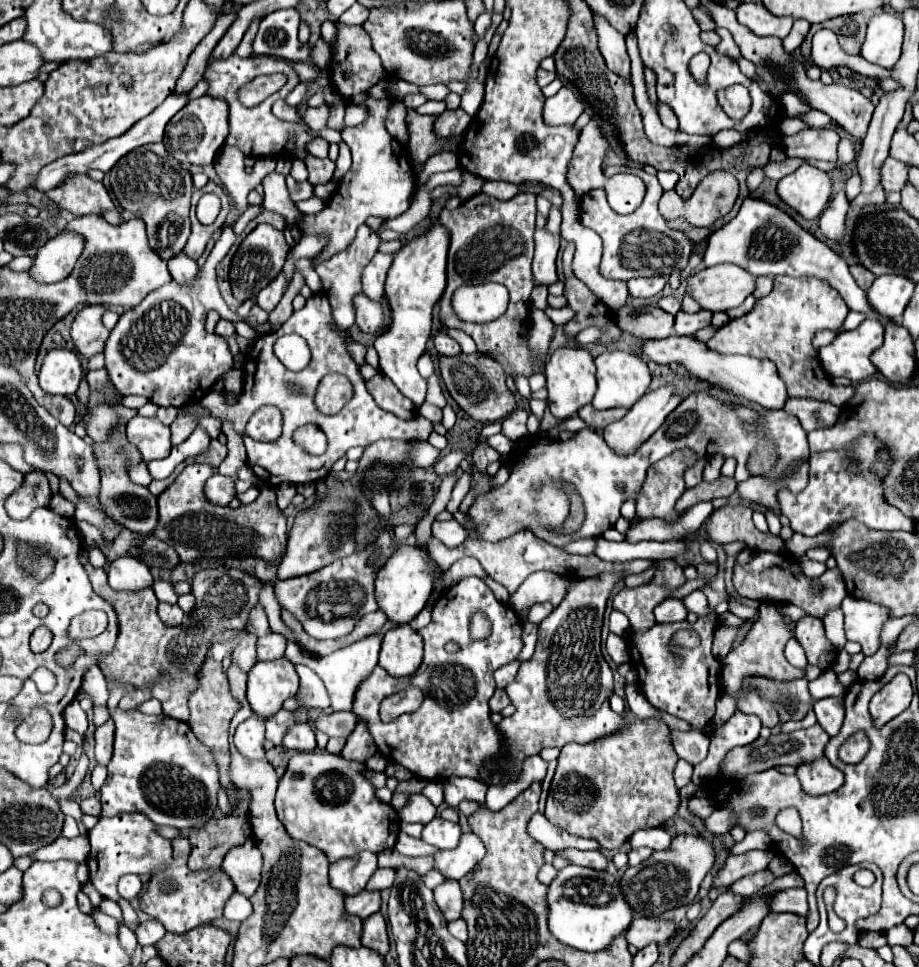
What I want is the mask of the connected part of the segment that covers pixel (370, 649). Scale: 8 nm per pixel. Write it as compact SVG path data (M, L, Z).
M374 633L374 635L368 635L360 641L354 641L352 645L346 645L326 657L316 657L316 655L308 655L306 651L298 649L296 643L288 643L288 649L286 649L286 659L290 659L294 665L306 665L310 669L314 669L326 689L328 689L328 695L330 695L330 707L332 709L352 709L352 699L354 699L354 689L358 687L358 681L362 681L362 677L366 677L366 673L370 673L376 665L378 665L378 653L380 653L380 643L382 643L382 637L380 633Z

